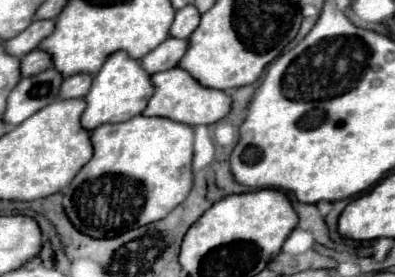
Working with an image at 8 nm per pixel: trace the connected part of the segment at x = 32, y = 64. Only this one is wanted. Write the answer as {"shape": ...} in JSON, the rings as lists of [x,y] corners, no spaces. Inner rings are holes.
{"shape":[[[34,49],[32,53],[28,53],[26,57],[22,57],[22,77],[28,77],[28,75],[38,75],[40,71],[46,71],[50,69],[54,63],[52,63],[52,57],[42,51],[42,49]]]}

